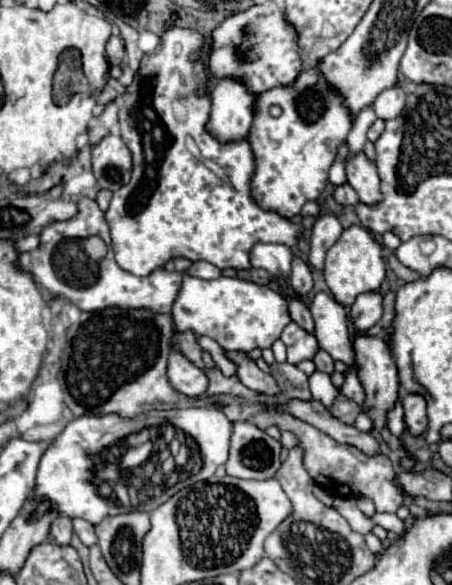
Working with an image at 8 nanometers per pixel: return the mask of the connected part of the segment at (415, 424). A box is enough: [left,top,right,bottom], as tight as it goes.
[403,393,429,435]

